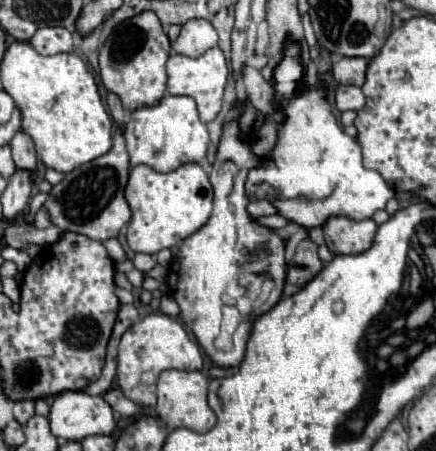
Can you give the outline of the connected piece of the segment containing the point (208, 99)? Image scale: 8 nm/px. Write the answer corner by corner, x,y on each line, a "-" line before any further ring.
216,46
198,58
188,58
188,56
180,56
180,54
170,56
166,62
166,70
168,70
168,92
192,96
198,104
200,120
212,122
222,108
222,96
224,96
224,88
228,82
228,74
230,74
228,62
224,58
222,50

